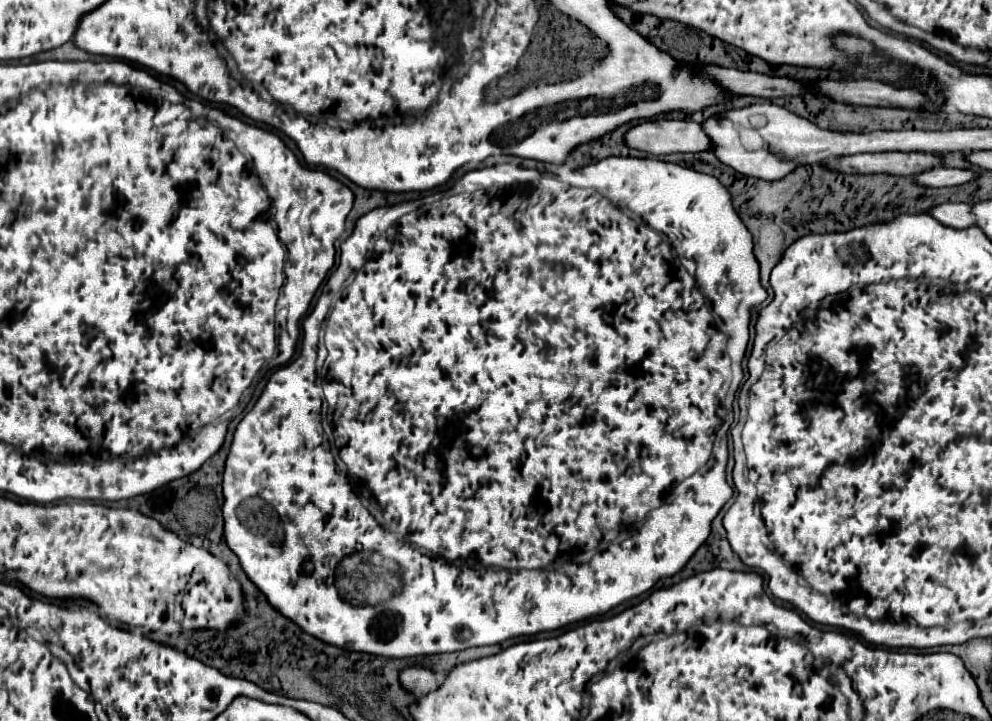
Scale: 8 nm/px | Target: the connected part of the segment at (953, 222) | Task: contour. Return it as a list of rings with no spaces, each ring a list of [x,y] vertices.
[[[945,202],[939,206],[933,206],[929,210],[929,214],[951,228],[969,228],[973,226],[973,214],[971,214],[971,206],[969,204],[961,204],[961,202]]]

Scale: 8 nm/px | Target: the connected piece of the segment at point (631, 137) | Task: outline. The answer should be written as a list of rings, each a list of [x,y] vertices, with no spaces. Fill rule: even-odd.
[[[647,120],[637,124],[625,134],[625,142],[631,148],[663,156],[673,152],[705,152],[711,150],[711,138],[703,130],[703,124],[693,120]]]

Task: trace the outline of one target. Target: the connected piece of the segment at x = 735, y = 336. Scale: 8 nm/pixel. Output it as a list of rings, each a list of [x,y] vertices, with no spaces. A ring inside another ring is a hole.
[[[605,158],[605,160],[601,160],[601,162],[595,162],[595,164],[589,164],[589,166],[585,166],[585,168],[579,168],[579,170],[571,170],[571,172],[573,172],[573,174],[571,174],[571,176],[569,176],[569,184],[570,184],[570,185],[569,185],[569,184],[561,184],[561,182],[559,182],[559,180],[557,180],[557,177],[558,177],[558,176],[557,176],[557,175],[555,175],[555,174],[552,174],[552,173],[549,173],[549,172],[548,172],[548,174],[547,174],[547,172],[537,172],[537,169],[528,169],[528,168],[523,168],[523,167],[520,167],[520,166],[514,166],[514,165],[512,165],[512,164],[508,164],[508,163],[502,163],[502,164],[497,164],[497,165],[495,165],[495,166],[493,166],[493,168],[483,168],[483,170],[474,170],[474,171],[470,171],[470,172],[468,172],[468,173],[466,173],[466,174],[465,174],[465,176],[463,176],[463,178],[461,178],[461,179],[460,179],[460,180],[458,180],[458,181],[456,181],[456,182],[455,182],[455,183],[454,183],[454,184],[453,184],[453,185],[452,185],[452,186],[451,186],[451,187],[450,187],[450,188],[447,188],[447,189],[444,189],[444,190],[443,190],[443,189],[442,189],[442,190],[441,190],[441,191],[438,191],[438,192],[436,192],[436,191],[434,191],[434,192],[433,192],[433,193],[432,193],[432,194],[429,194],[429,195],[428,195],[428,196],[427,196],[427,195],[426,195],[426,196],[425,196],[425,197],[423,197],[423,198],[421,198],[421,199],[416,199],[416,200],[410,200],[410,201],[407,201],[407,202],[402,202],[402,203],[399,203],[399,204],[396,204],[396,205],[393,205],[393,206],[389,206],[389,207],[381,207],[381,208],[377,208],[377,209],[374,209],[374,210],[371,210],[371,212],[369,212],[369,214],[365,214],[365,216],[361,216],[361,218],[359,218],[359,222],[357,222],[357,224],[355,224],[355,230],[353,230],[353,234],[351,234],[351,236],[349,236],[349,238],[347,238],[347,240],[345,240],[345,242],[343,242],[343,244],[341,244],[341,247],[340,247],[340,248],[341,248],[341,254],[340,254],[340,262],[339,262],[339,265],[338,265],[338,266],[337,266],[337,270],[335,270],[335,272],[332,272],[332,273],[331,273],[331,274],[330,274],[330,276],[329,276],[329,280],[327,280],[327,284],[325,284],[325,288],[323,288],[323,292],[321,292],[321,296],[319,296],[319,300],[317,300],[317,304],[315,304],[315,306],[313,306],[313,310],[311,310],[311,314],[309,314],[309,316],[307,316],[307,318],[305,318],[305,320],[303,320],[303,340],[301,340],[301,352],[299,352],[299,356],[297,356],[297,358],[295,358],[295,360],[291,360],[291,362],[289,362],[289,364],[285,364],[285,366],[281,366],[281,368],[277,368],[277,370],[275,370],[275,372],[273,372],[273,374],[271,374],[271,376],[269,376],[269,382],[267,382],[267,386],[265,386],[265,390],[263,390],[263,392],[261,392],[261,396],[259,396],[259,400],[257,400],[257,402],[255,402],[255,406],[253,406],[253,408],[251,408],[251,412],[247,412],[247,414],[245,414],[245,416],[243,416],[243,420],[241,420],[241,422],[239,422],[239,424],[237,424],[237,428],[235,428],[235,436],[233,436],[233,444],[231,444],[231,450],[229,450],[229,456],[227,456],[227,462],[225,462],[225,476],[223,476],[223,494],[225,494],[225,504],[223,504],[223,518],[225,518],[225,540],[227,540],[227,544],[229,544],[229,548],[231,548],[231,550],[233,550],[233,552],[235,552],[235,554],[237,554],[237,556],[239,556],[239,562],[241,562],[241,566],[243,566],[243,570],[245,570],[245,572],[247,572],[247,576],[249,576],[249,578],[251,578],[251,580],[253,580],[253,584],[255,584],[255,586],[257,586],[257,588],[259,588],[259,590],[261,590],[261,592],[263,592],[263,594],[265,594],[265,596],[267,596],[267,600],[269,600],[269,604],[271,604],[271,606],[273,606],[273,608],[277,608],[277,610],[279,610],[279,612],[281,612],[281,614],[283,614],[283,616],[287,616],[287,618],[289,618],[289,620],[293,620],[293,622],[297,622],[297,626],[301,626],[301,628],[303,628],[303,630],[305,630],[305,632],[307,632],[307,634],[313,634],[313,636],[315,636],[315,638],[321,638],[321,640],[325,640],[325,642],[329,642],[329,644],[333,644],[333,646],[341,646],[341,648],[345,648],[345,650],[357,650],[357,652],[367,652],[367,654],[377,654],[377,656],[385,656],[385,658],[407,658],[407,656],[423,656],[423,654],[441,654],[441,652],[455,652],[455,650],[465,650],[465,648],[471,648],[471,646],[489,646],[489,644],[501,644],[501,642],[505,642],[505,640],[509,640],[509,638],[515,638],[515,636],[531,636],[531,634],[537,634],[537,632],[545,632],[545,630],[557,630],[557,628],[563,628],[563,626],[567,626],[567,624],[573,624],[573,622],[581,622],[581,620],[587,620],[587,618],[591,618],[591,616],[601,616],[601,614],[605,614],[605,612],[609,612],[609,610],[611,610],[611,608],[615,608],[615,606],[617,606],[617,604],[621,604],[621,602],[625,602],[625,600],[629,600],[629,598],[635,598],[635,596],[639,596],[639,594],[643,594],[643,592],[647,592],[647,590],[651,590],[651,588],[653,588],[653,586],[655,586],[655,584],[657,584],[657,582],[659,582],[659,580],[661,580],[661,578],[665,578],[665,576],[673,576],[673,574],[677,574],[677,572],[679,572],[679,570],[681,570],[681,568],[683,568],[683,566],[685,566],[685,564],[687,564],[687,560],[689,560],[689,558],[691,558],[691,556],[693,556],[693,554],[695,554],[695,552],[697,552],[697,548],[699,548],[699,546],[701,546],[701,544],[703,544],[703,542],[705,542],[705,540],[707,540],[707,536],[709,536],[709,534],[711,534],[711,522],[713,522],[713,518],[715,518],[715,516],[717,516],[717,514],[719,514],[719,510],[721,510],[721,508],[723,508],[723,504],[725,504],[725,502],[727,502],[727,500],[729,500],[729,498],[731,498],[731,496],[733,496],[733,490],[731,490],[731,486],[729,486],[729,484],[727,484],[727,480],[726,480],[726,466],[727,466],[727,462],[728,462],[728,456],[729,456],[729,453],[728,453],[728,440],[727,440],[727,436],[723,436],[723,437],[722,437],[722,438],[720,438],[720,439],[719,439],[719,440],[718,440],[718,441],[717,441],[717,438],[716,438],[716,434],[717,434],[717,432],[718,432],[718,431],[719,431],[719,430],[721,430],[721,428],[719,428],[719,426],[723,426],[723,423],[725,423],[725,422],[726,422],[726,423],[727,423],[727,422],[728,422],[728,424],[726,424],[726,425],[731,425],[731,424],[732,424],[732,423],[733,423],[733,421],[734,421],[734,417],[733,417],[733,412],[732,412],[732,409],[731,409],[731,410],[729,410],[729,411],[728,411],[728,410],[727,410],[727,409],[726,409],[726,408],[725,408],[725,407],[724,407],[724,406],[723,406],[723,401],[724,401],[724,400],[725,400],[725,398],[726,398],[726,396],[727,396],[727,394],[728,394],[728,391],[729,391],[729,395],[728,395],[728,398],[729,398],[729,400],[732,400],[732,401],[733,401],[733,400],[734,400],[734,398],[735,398],[735,395],[736,395],[736,392],[737,392],[737,389],[738,389],[738,388],[739,388],[739,386],[740,386],[740,384],[741,384],[741,378],[743,378],[743,368],[741,368],[741,360],[743,360],[743,356],[745,356],[745,350],[747,350],[747,342],[749,342],[749,320],[751,320],[751,308],[753,308],[753,306],[757,306],[757,304],[761,304],[761,302],[763,302],[763,300],[765,300],[765,298],[767,298],[767,292],[765,292],[765,288],[763,288],[763,286],[761,286],[761,282],[759,282],[759,264],[757,264],[757,260],[755,260],[755,256],[753,256],[753,242],[751,242],[751,234],[749,234],[749,230],[747,230],[747,228],[745,228],[745,224],[743,224],[743,222],[741,222],[741,218],[739,218],[739,216],[737,216],[737,212],[735,212],[735,210],[733,210],[733,204],[731,204],[731,196],[729,196],[729,192],[727,192],[727,188],[725,188],[725,186],[723,186],[723,184],[721,184],[721,182],[719,182],[719,180],[717,180],[717,178],[713,178],[713,176],[709,176],[709,174],[701,174],[701,172],[695,172],[695,170],[689,170],[689,168],[683,168],[683,166],[679,166],[679,164],[669,164],[669,162],[661,162],[661,160],[653,160],[653,158]],[[515,176],[521,176],[521,178],[523,178],[523,176],[541,176],[541,178],[529,178],[529,180],[519,180],[519,178],[515,178]],[[629,212],[635,212],[635,214],[637,214],[637,220],[635,220],[635,218],[631,218],[631,216],[629,216]],[[663,236],[667,236],[667,238],[669,238],[669,242],[671,242],[671,246],[673,246],[673,250],[675,250],[675,252],[677,252],[677,254],[678,254],[678,258],[677,258],[677,256],[675,256],[675,254],[673,254],[673,250],[671,250],[671,246],[669,246],[669,244],[667,244],[667,242],[665,242],[665,238],[663,238]],[[354,262],[361,262],[361,266],[363,266],[363,268],[361,268],[361,266],[357,266],[357,268],[355,268],[355,270],[351,270],[351,266],[352,266],[352,265],[353,265],[353,264],[355,264],[355,263],[354,263]],[[354,273],[355,273],[355,278],[353,278],[353,282],[351,282],[351,284],[349,284],[349,286],[345,286],[345,288],[343,288],[343,286],[344,286],[344,282],[345,282],[345,281],[346,281],[346,280],[347,280],[347,279],[348,279],[348,278],[349,278],[349,277],[350,277],[350,276],[352,276],[352,274],[354,274]],[[342,288],[343,288],[343,296],[341,296],[341,298],[339,298],[339,300],[337,300],[337,304],[335,304],[335,308],[333,308],[333,312],[331,312],[331,302],[332,302],[332,304],[333,304],[333,294],[335,294],[335,292],[337,292],[337,291],[341,291],[341,290],[342,290]],[[711,306],[713,306],[713,311],[714,311],[714,312],[715,312],[715,314],[717,314],[717,315],[716,315],[716,316],[718,316],[718,317],[719,317],[719,318],[721,318],[721,320],[723,320],[723,323],[722,323],[722,324],[721,324],[721,325],[722,325],[722,328],[718,328],[718,329],[719,329],[719,330],[717,330],[717,328],[715,328],[715,324],[713,324],[713,316],[712,316],[712,310],[711,310],[711,309],[712,309],[712,307],[711,307]],[[330,312],[331,312],[331,318],[329,318],[329,322],[327,322],[327,330],[325,330],[325,346],[327,346],[327,350],[329,350],[329,356],[327,356],[327,360],[325,360],[325,364],[327,364],[327,378],[325,378],[325,380],[323,380],[323,390],[325,390],[325,398],[327,398],[327,404],[329,404],[329,410],[333,410],[333,428],[332,428],[332,424],[331,424],[331,421],[330,421],[330,419],[329,419],[329,418],[328,418],[328,417],[327,417],[327,414],[323,414],[323,417],[324,417],[324,418],[323,418],[323,419],[322,419],[322,426],[321,426],[321,410],[323,410],[323,390],[321,390],[321,386],[317,386],[317,374],[315,374],[315,360],[317,360],[317,342],[319,342],[319,330],[321,330],[321,326],[322,326],[322,324],[323,324],[323,321],[325,321],[325,320],[326,320],[326,318],[327,318],[327,317],[328,317],[328,314],[329,314],[329,313],[330,313]],[[295,398],[297,398],[297,402],[299,402],[299,408],[297,408],[297,406],[295,406],[295,408],[293,408],[293,406],[291,406],[291,404],[289,404],[289,402],[293,402],[293,400],[295,400]],[[449,416],[453,416],[453,420],[455,420],[455,416],[457,416],[457,418],[459,418],[459,422],[455,422],[455,428],[453,428],[453,434],[449,434],[449,430],[447,430],[447,426],[449,426]],[[459,426],[461,426],[461,428],[465,428],[465,430],[467,430],[467,434],[463,434],[463,444],[461,444],[461,446],[467,446],[467,448],[461,448],[461,446],[459,446],[459,444],[457,444],[457,446],[455,446],[455,444],[445,444],[445,442],[443,442],[443,440],[447,440],[447,438],[449,438],[449,436],[453,436],[453,438],[457,438],[457,436],[461,436],[461,430],[459,430]],[[327,436],[328,436],[328,438],[329,438],[329,440],[330,440],[330,441],[331,441],[331,442],[332,442],[332,441],[333,441],[333,440],[334,440],[334,438],[333,438],[333,436],[335,436],[335,446],[337,446],[337,450],[339,450],[339,458],[341,458],[341,460],[343,460],[343,462],[345,462],[345,466],[347,466],[347,474],[349,474],[349,476],[347,476],[347,474],[343,474],[343,472],[341,472],[341,470],[337,470],[337,464],[336,464],[336,462],[335,462],[335,457],[334,457],[334,455],[333,455],[333,454],[332,454],[332,452],[331,452],[331,446],[330,446],[330,443],[329,443],[329,440],[327,440],[327,444],[325,444],[325,438],[327,438]],[[351,480],[353,480],[353,482],[355,482],[355,484],[359,484],[359,486],[361,486],[361,490],[359,490],[359,492],[361,492],[361,496],[363,496],[363,494],[367,494],[367,496],[369,496],[369,500],[371,500],[371,504],[375,504],[375,506],[377,506],[377,510],[379,510],[379,512],[383,512],[383,522],[385,522],[385,524],[387,524],[387,526],[389,526],[389,528],[385,528],[385,526],[383,526],[383,524],[381,524],[381,522],[379,522],[379,520],[377,520],[377,518],[375,518],[375,516],[373,516],[373,514],[371,514],[371,512],[369,512],[369,510],[367,510],[367,508],[365,508],[365,506],[363,506],[363,502],[361,502],[361,498],[359,498],[359,496],[357,496],[357,490],[353,490],[353,486],[351,486]],[[627,520],[631,520],[631,524],[635,524],[635,528],[633,528],[633,530],[631,530],[631,532],[627,532],[627,530],[625,530],[625,526],[627,526]],[[363,550],[369,550],[369,551],[376,551],[376,550],[377,550],[377,552],[381,552],[381,554],[383,554],[383,556],[387,556],[387,558],[395,558],[395,560],[397,560],[397,562],[399,562],[399,566],[401,566],[401,576],[403,576],[403,588],[401,588],[401,592],[399,592],[399,594],[397,594],[397,596],[393,596],[393,598],[391,598],[391,600],[387,600],[387,602],[383,602],[383,604],[381,604],[381,606],[361,606],[361,608],[359,608],[359,606],[351,606],[351,604],[347,604],[347,602],[343,602],[343,600],[341,600],[341,598],[339,598],[339,594],[337,594],[337,588],[335,588],[335,568],[337,568],[337,564],[339,564],[339,562],[341,562],[341,558],[343,558],[343,556],[347,556],[347,554],[351,554],[351,553],[353,553],[353,552],[357,552],[357,551],[363,551]]]

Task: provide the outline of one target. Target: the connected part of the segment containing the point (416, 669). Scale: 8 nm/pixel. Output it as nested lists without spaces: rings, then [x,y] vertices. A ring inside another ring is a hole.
[[[411,666],[399,672],[399,682],[403,686],[403,690],[409,690],[413,694],[429,694],[431,690],[437,690],[439,680],[435,676],[435,672],[423,668],[423,666]]]

